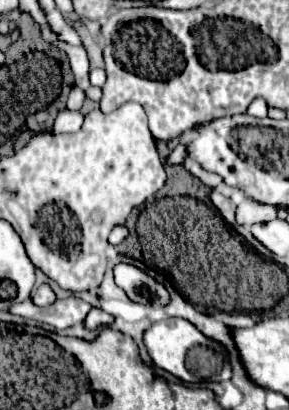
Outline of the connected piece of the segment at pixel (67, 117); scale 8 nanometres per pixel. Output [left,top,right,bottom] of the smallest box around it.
[53,110,83,134]

